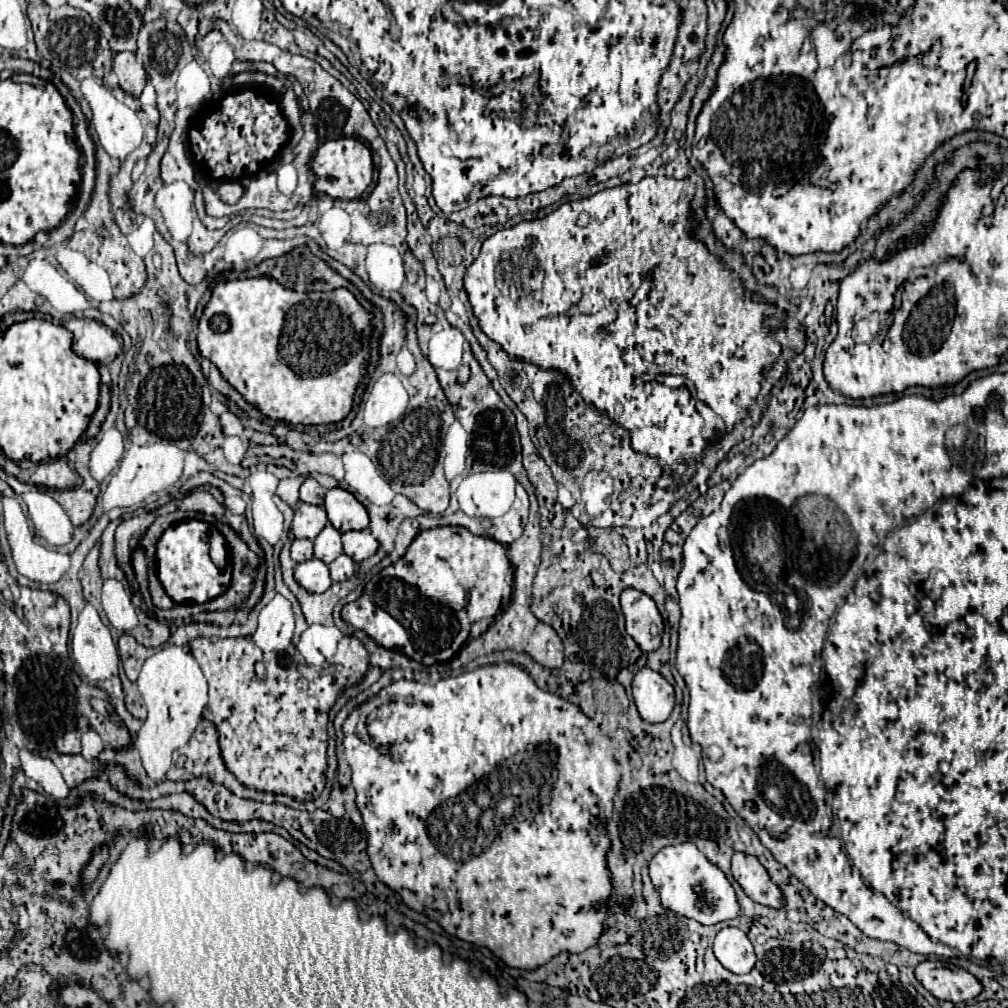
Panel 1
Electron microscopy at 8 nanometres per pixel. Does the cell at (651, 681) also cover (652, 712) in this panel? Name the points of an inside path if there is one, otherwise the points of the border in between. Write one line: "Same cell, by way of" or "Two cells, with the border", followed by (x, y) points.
Same cell, by way of (653, 697)

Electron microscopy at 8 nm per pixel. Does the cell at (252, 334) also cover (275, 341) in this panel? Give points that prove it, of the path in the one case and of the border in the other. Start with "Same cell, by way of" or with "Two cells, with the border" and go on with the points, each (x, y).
Same cell, by way of (257, 346)

